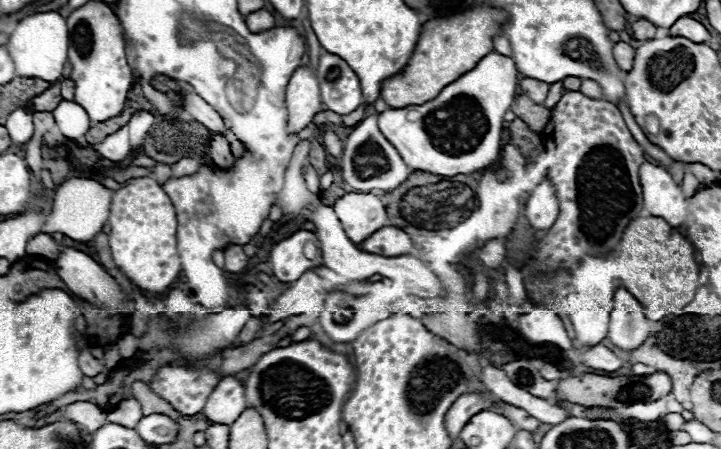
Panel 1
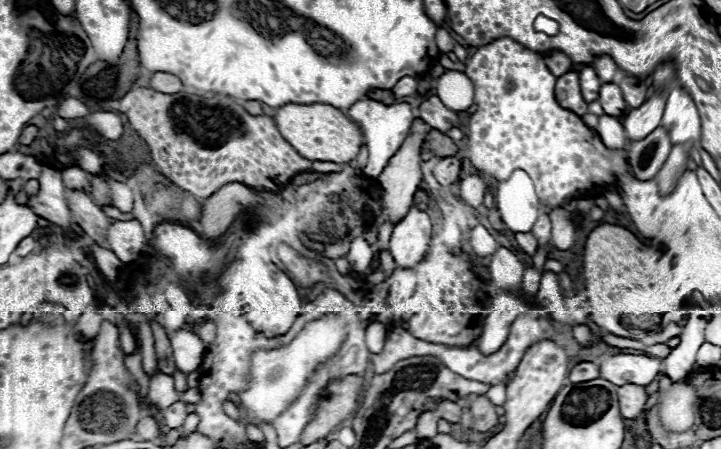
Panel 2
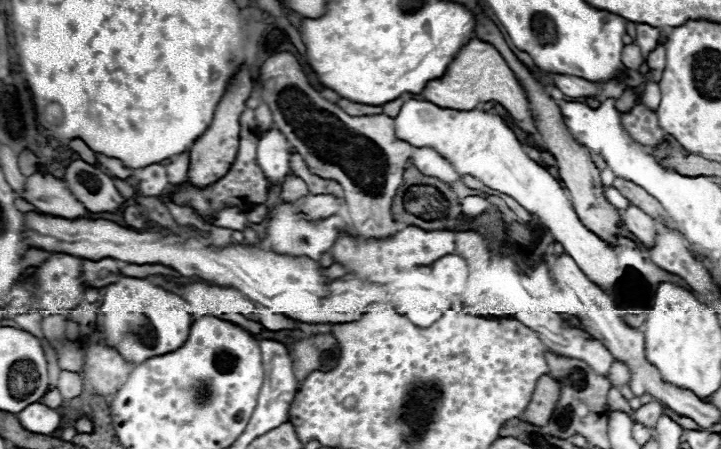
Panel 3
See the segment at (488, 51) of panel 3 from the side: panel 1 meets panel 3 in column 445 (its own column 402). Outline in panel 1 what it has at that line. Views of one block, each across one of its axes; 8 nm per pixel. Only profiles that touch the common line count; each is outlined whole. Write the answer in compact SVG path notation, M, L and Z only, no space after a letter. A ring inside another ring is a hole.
M484 2L482 6L472 6L470 10L458 12L450 18L428 20L420 34L416 54L412 54L412 62L408 62L408 70L404 70L400 78L388 78L388 82L384 82L384 90L380 90L380 96L390 108L406 108L434 100L444 86L458 80L464 72L472 70L486 54L494 52L492 38L502 34L504 20L508 18L510 14L506 10L494 8Z

